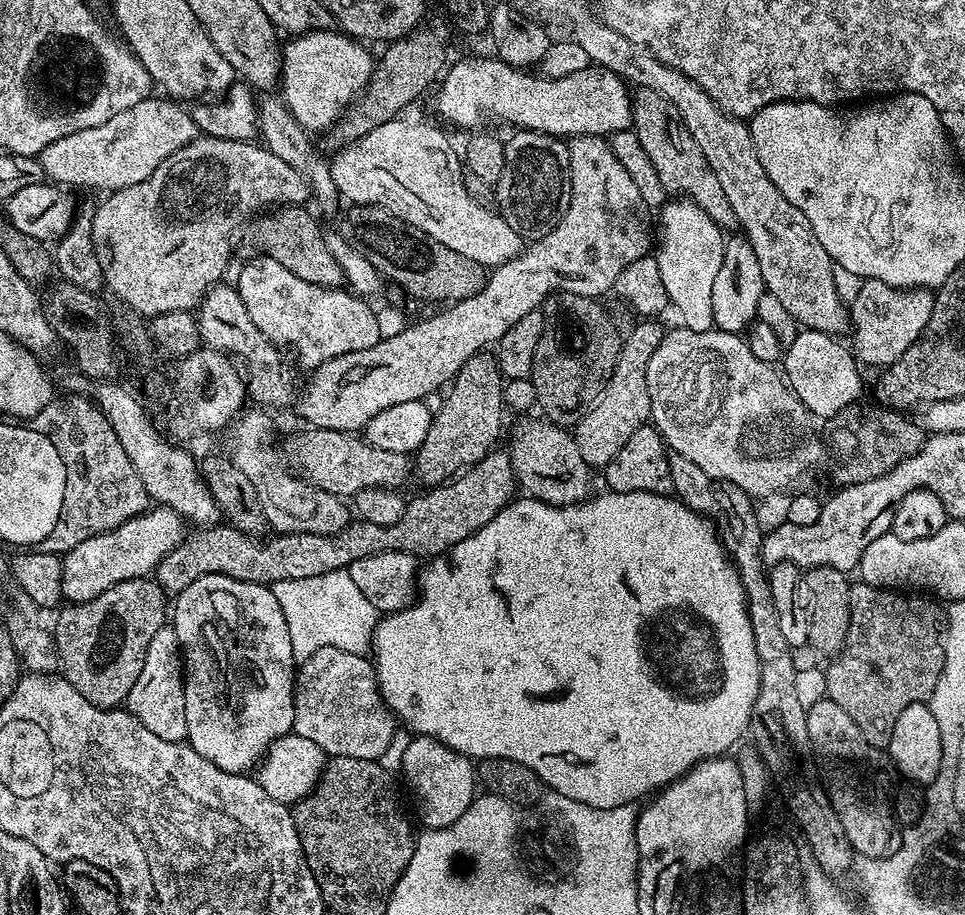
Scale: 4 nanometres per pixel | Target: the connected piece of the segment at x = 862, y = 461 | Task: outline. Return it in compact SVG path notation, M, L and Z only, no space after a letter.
M876 406L873 412L868 412L865 416L848 415L837 415L836 425L832 428L830 452L831 455L832 452L836 455L836 460L840 463L832 472L833 485L870 482L870 478L878 478L894 470L898 462L914 455L924 445L926 433L917 426L915 419L908 417L907 420L903 411Z

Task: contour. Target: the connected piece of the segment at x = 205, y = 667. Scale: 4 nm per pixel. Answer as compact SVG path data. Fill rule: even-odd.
M206 574L190 582L186 590L175 593L176 605L173 608L171 605L170 608L170 627L178 634L180 655L184 658L184 697L186 698L186 730L188 731L186 743L198 754L202 754L206 762L214 762L218 770L241 774L251 773L259 765L269 746L280 736L287 736L293 731L298 662L294 658L294 646L290 646L290 630L286 630L288 619L282 615L285 605L272 592L275 591L267 584L251 584L222 574Z

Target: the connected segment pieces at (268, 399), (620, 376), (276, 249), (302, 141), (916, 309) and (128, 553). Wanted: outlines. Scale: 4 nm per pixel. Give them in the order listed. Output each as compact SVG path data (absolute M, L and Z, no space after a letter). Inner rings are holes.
M221 282L215 284L200 301L198 309L198 323L200 326L201 341L209 348L235 355L248 367L248 380L246 376L246 392L257 400L257 405L265 409L284 408L293 403L298 396L298 384L292 377L292 372L284 368L284 360L280 357L281 349L271 344L250 322L250 314L246 314L246 306L242 302L239 292L231 283Z
M644 318L633 326L629 332L623 333L620 341L618 362L604 383L600 397L592 403L592 409L574 425L574 435L578 442L578 451L588 464L589 469L600 470L604 465L626 446L630 434L649 423L652 407L650 406L650 390L646 386L646 366L650 362L654 350L658 350L660 339L664 337L665 325L655 319Z
M284 206L271 214L257 215L254 220L256 225L252 228L252 236L256 239L255 251L274 258L274 262L278 262L278 266L286 266L290 274L298 274L302 282L323 288L341 287L345 283L342 267L327 249L325 233L320 232L315 218L308 210L304 206Z
M264 94L255 101L257 120L259 123L258 136L264 147L269 148L282 162L287 162L289 166L294 166L302 178L306 178L310 189L310 196L313 201L320 203L320 208L324 212L332 212L336 208L336 203L341 203L342 197L338 186L334 186L332 177L332 167L327 159L320 157L318 149L312 145L313 137L304 131L304 127L290 114L290 110L285 106L283 99L276 94Z
M865 280L858 296L850 303L850 337L852 336L850 348L857 361L864 366L866 364L887 366L894 363L898 358L902 358L902 354L906 354L908 347L914 344L926 330L926 322L930 322L933 299L933 293L927 288L909 290L907 288L895 288L881 280Z
M152 506L149 507L148 511L122 522L122 526L118 526L114 530L103 532L97 536L89 536L86 541L78 543L78 546L74 546L69 552L63 553L63 599L68 604L90 602L90 598L98 598L98 594L102 594L102 590L110 590L110 586L114 586L118 582L147 577L155 569L156 565L160 564L162 558L166 558L166 554L170 554L170 550L174 550L180 545L185 535L186 521L183 517L170 508Z

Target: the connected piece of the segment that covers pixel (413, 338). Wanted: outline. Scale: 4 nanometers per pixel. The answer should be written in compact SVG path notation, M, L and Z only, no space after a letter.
M578 136L568 144L568 169L570 170L570 206L566 206L566 214L562 214L562 222L558 222L558 226L554 226L554 230L550 230L550 234L546 234L541 240L531 241L516 257L510 258L509 261L502 265L493 267L487 273L484 288L478 290L478 294L474 294L465 300L457 300L449 303L441 312L433 314L429 320L420 320L409 323L406 330L402 330L402 334L394 334L394 338L386 338L370 346L370 350L354 350L350 354L338 354L338 358L330 358L326 362L319 364L311 373L312 381L308 385L303 385L302 391L299 393L298 399L295 401L294 408L300 411L300 416L314 428L325 428L326 430L338 430L339 432L359 433L374 418L374 414L382 414L382 410L390 410L390 406L399 406L402 402L414 402L415 400L424 400L428 398L431 392L439 393L449 382L458 374L458 370L477 352L485 351L489 346L499 344L502 334L506 334L506 330L510 330L510 326L514 326L514 322L518 322L518 318L522 318L525 314L537 311L543 305L545 298L552 295L553 292L569 292L570 294L582 294L583 296L603 297L603 292L611 293L616 287L616 279L618 274L622 274L622 270L626 270L626 266L630 266L630 262L638 262L638 258L649 255L650 245L654 240L654 232L650 227L648 229L648 215L650 209L644 203L642 194L638 194L638 186L634 186L634 182L630 179L630 174L626 174L626 169L622 167L622 162L618 162L618 158L614 158L614 150L611 143L603 136Z

